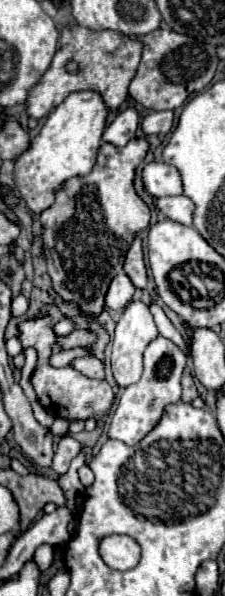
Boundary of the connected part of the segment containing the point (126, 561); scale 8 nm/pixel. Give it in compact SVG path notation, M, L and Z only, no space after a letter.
M108 536L100 544L102 560L116 570L130 570L140 560L140 546L130 536Z

